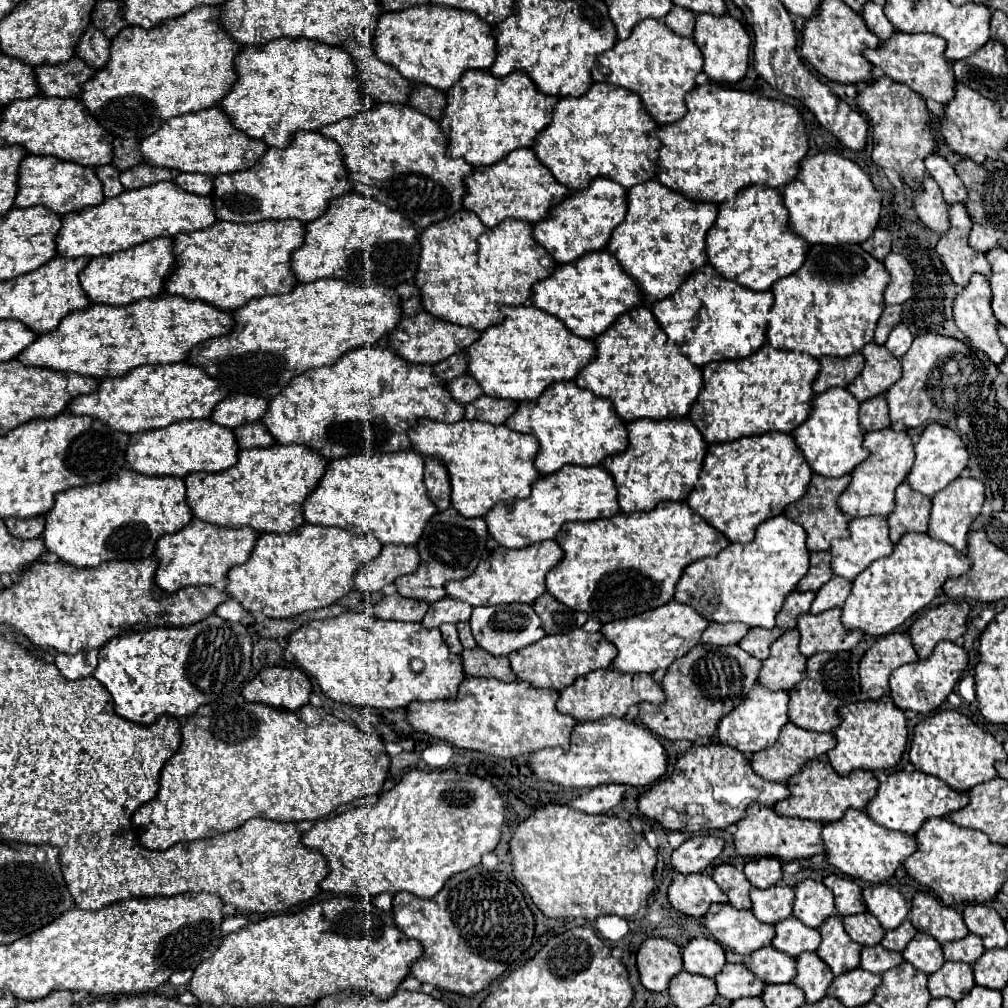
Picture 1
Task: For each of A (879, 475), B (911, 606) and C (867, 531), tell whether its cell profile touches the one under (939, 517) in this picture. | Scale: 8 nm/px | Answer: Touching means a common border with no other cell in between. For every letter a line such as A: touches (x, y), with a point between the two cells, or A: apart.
A: apart
B: touches (945, 543)
C: apart

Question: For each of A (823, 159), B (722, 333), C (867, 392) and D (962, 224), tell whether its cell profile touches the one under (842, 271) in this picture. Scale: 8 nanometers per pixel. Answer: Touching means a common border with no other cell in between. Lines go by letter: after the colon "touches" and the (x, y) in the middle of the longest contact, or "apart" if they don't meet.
A: touches (836, 245)
B: touches (768, 316)
C: touches (865, 345)
D: apart

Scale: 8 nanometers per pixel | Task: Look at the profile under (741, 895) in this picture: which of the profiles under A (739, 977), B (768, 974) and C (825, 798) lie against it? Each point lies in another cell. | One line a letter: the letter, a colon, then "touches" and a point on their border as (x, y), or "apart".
A: apart
B: apart
C: apart

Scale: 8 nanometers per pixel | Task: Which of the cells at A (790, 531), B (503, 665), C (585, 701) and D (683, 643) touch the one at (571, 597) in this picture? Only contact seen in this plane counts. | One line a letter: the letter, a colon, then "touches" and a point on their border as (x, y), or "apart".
A: touches (692, 563)
B: apart
C: apart
D: touches (639, 613)

